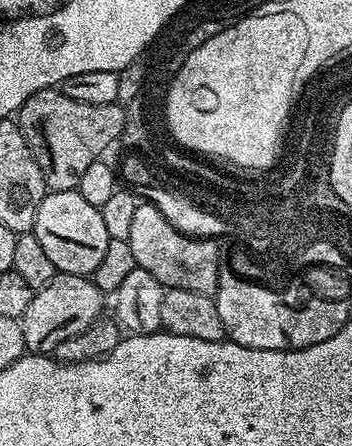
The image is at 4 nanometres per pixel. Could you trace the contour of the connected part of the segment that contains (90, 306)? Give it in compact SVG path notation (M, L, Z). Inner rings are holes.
M57 272L56 277L44 288L37 288L26 306L26 314L19 318L22 338L26 338L26 349L32 354L52 354L66 338L82 334L95 320L101 319L106 308L105 293L98 290L95 279Z

